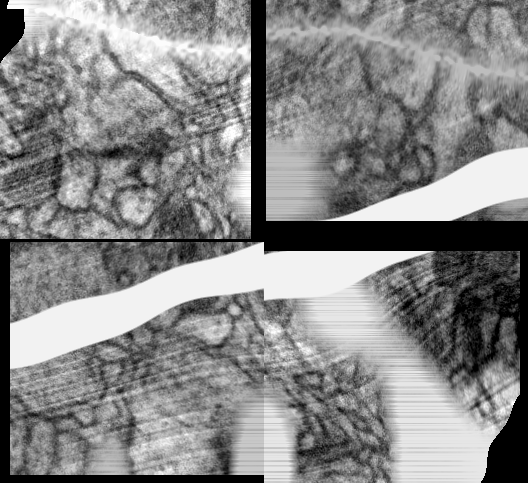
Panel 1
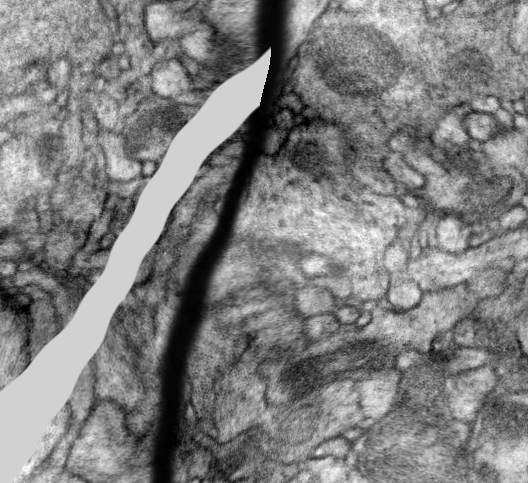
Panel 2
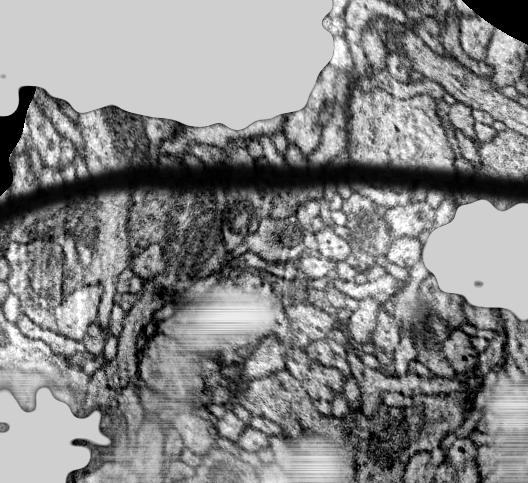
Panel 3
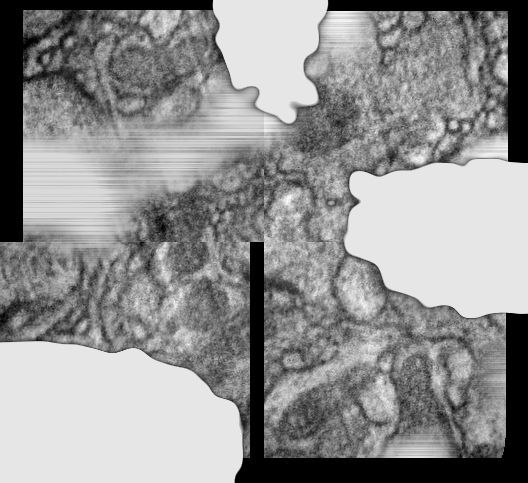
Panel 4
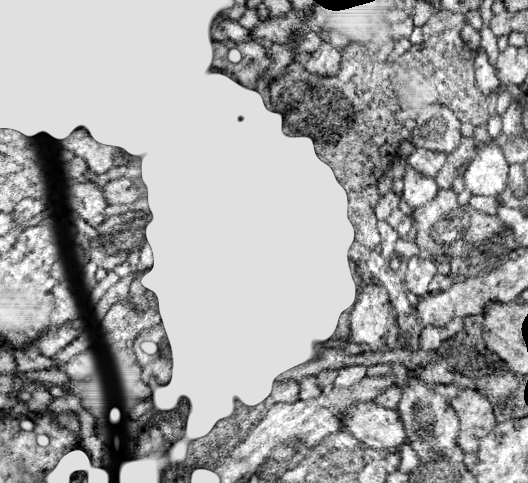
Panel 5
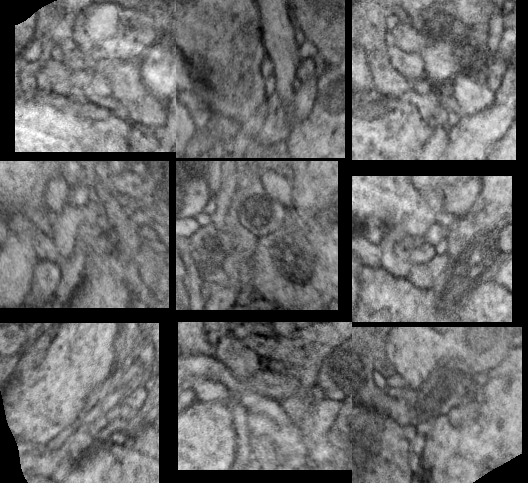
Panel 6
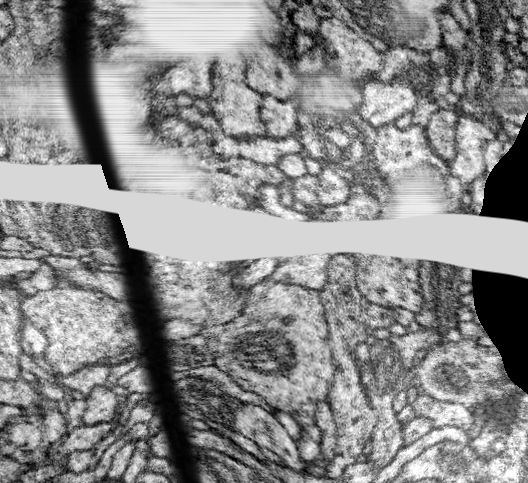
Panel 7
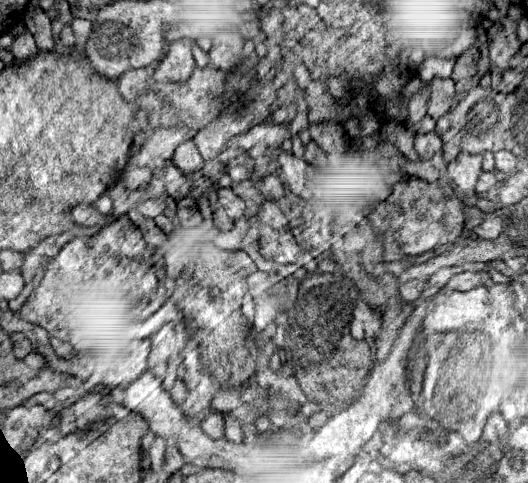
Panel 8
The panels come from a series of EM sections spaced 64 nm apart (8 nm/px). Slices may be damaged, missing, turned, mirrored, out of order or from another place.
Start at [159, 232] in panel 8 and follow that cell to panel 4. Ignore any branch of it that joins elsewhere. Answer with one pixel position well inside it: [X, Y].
[90, 263]

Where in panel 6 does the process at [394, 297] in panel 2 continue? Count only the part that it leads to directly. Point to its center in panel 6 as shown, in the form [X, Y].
[460, 198]

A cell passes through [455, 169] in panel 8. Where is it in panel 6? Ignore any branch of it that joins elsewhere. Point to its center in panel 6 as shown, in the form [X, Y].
[472, 97]

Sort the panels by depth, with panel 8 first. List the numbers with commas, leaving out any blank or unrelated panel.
8, 3, 5, 4, 1, 2, 6, 7

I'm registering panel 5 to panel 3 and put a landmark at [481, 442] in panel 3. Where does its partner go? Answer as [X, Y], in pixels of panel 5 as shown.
[269, 21]

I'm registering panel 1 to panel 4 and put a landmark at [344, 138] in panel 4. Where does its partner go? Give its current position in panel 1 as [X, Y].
[209, 13]

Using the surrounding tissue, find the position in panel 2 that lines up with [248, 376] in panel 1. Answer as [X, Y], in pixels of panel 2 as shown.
[100, 212]

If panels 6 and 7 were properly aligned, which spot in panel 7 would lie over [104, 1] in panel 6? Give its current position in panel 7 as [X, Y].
[3, 424]

